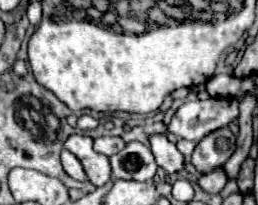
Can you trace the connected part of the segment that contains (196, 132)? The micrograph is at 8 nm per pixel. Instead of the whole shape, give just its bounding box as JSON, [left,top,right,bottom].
[168,96,240,142]

